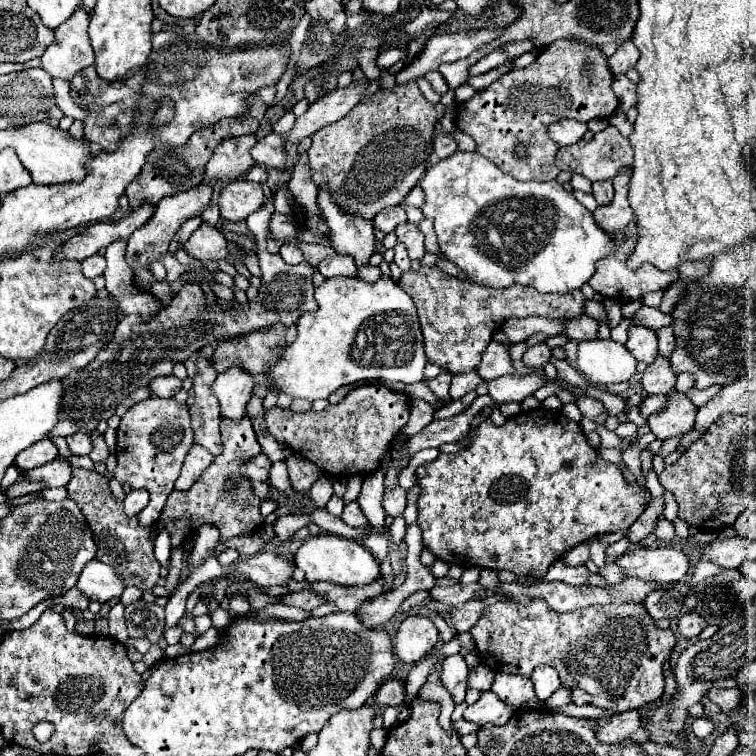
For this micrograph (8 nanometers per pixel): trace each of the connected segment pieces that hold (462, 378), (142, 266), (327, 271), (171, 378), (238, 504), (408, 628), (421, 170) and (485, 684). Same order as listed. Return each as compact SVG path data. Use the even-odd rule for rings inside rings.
M473 371L473 373L461 373L461 375L453 375L453 381L451 381L451 389L449 389L449 395L451 399L461 399L463 395L467 395L469 391L475 391L481 383L481 377Z
M207 183L207 185L199 185L199 187L193 187L189 191L181 191L177 195L169 195L165 199L161 199L155 207L155 213L151 217L151 221L147 225L143 225L141 229L135 231L135 235L127 241L127 263L131 265L131 269L135 271L135 281L141 289L151 289L153 285L153 275L149 273L149 263L157 261L159 255L167 253L169 249L169 243L173 239L173 235L177 233L177 229L191 217L197 217L201 215L207 207L209 207L209 201L213 197L213 183Z
M345 255L329 257L329 259L321 261L317 269L319 269L321 275L325 275L327 279L329 279L329 277L337 277L337 275L343 275L343 277L357 277L357 267L355 267L353 259L349 259L349 257L345 257Z
M165 375L165 377L155 377L149 383L153 395L157 397L173 397L179 389L181 389L181 379L177 379L175 375Z
M245 415L245 419L241 419L237 423L229 423L229 419L223 419L221 421L221 437L223 437L223 453L213 459L213 463L207 467L207 471L201 475L201 479L189 491L185 491L185 493L173 491L169 495L167 505L165 505L159 521L155 523L155 529L153 529L155 533L159 533L161 529L167 529L169 531L171 547L181 547L183 541L189 535L193 535L193 531L197 531L201 525L213 525L213 527L217 527L219 533L221 533L219 539L221 541L227 541L227 539L237 537L237 535L243 535L243 533L255 533L263 525L261 521L265 521L265 517L259 513L261 499L253 493L253 483L239 473L239 467L243 463L247 463L249 459L253 459L255 455L261 453L261 445L257 443L257 437L253 433L253 427L251 427L251 421L247 419L247 415Z
M407 617L393 639L393 653L403 663L419 663L437 645L439 631L429 617Z
M415 81L395 83L393 89L377 91L373 97L353 107L343 119L331 123L329 127L323 127L313 135L313 145L309 149L309 169L313 183L317 185L317 189L321 185L327 185L331 201L347 215L357 215L371 221L381 209L399 205L425 175L427 159L433 151L435 119L435 105L423 99Z
M479 664L474 670L469 672L467 687L480 692L488 691L494 681L495 673L483 664Z

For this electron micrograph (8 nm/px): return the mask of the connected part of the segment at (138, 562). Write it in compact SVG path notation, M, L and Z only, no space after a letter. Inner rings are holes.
M73 469L73 479L67 485L69 499L73 499L81 513L85 515L93 539L97 541L97 559L103 563L109 563L115 567L117 573L121 573L125 587L139 587L143 591L149 591L157 585L159 581L159 569L161 565L157 563L153 555L153 539L151 539L151 529L141 527L137 523L137 517L127 517L123 511L123 503L115 501L109 483L95 471L87 469Z

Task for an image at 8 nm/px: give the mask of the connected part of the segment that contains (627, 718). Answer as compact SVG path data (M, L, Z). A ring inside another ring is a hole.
M627 711L627 713L619 713L613 717L601 717L597 719L599 727L595 727L597 731L597 739L603 743L621 743L625 739L637 741L637 743L645 743L647 741L647 731L641 727L639 723L639 713L637 711Z

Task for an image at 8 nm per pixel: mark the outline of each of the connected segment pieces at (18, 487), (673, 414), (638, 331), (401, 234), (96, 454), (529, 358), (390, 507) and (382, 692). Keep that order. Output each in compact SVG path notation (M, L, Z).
M19 477L7 491L7 497L9 499L15 499L15 497L21 497L21 495L29 495L29 493L39 493L43 491L45 485L39 483L39 481L33 481L33 479L23 479Z
M671 391L667 397L667 405L649 415L647 423L651 431L657 435L657 439L669 439L673 435L685 435L695 425L695 413L697 407L691 403L691 399L685 393Z
M633 325L629 329L629 341L625 347L635 355L635 359L651 365L657 357L657 335L647 327Z
M403 223L395 229L397 235L397 243L405 245L409 259L421 259L425 255L425 247L423 247L423 233L417 229L415 223Z
M91 431L91 435L93 435L93 451L91 451L89 457L91 457L95 463L105 463L107 457L109 457L109 449L107 449L107 445L105 445L105 441L103 441L103 435L97 433L97 431Z
M537 343L533 345L531 349L525 351L523 355L523 363L529 367L529 369L537 369L537 367L545 367L551 359L551 349L545 345L545 343Z
M395 487L393 491L383 495L383 509L391 517L401 517L405 511L405 495L407 491L403 487Z
M387 679L375 695L375 703L381 703L381 705L399 705L403 699L405 699L403 679Z

